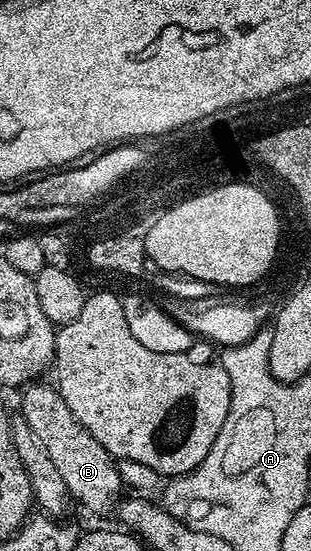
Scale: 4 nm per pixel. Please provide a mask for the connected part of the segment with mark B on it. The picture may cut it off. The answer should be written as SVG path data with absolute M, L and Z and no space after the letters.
M33 383L24 388L20 418L25 419L31 431L40 436L41 443L47 448L52 464L59 469L72 498L89 511L105 511L109 506L110 510L122 494L123 476L117 471L117 463L109 451L103 449L103 445L99 445L99 441L95 441L95 437L91 437L83 425L79 425L71 409L67 409L60 392L52 386L49 388L39 384Z

